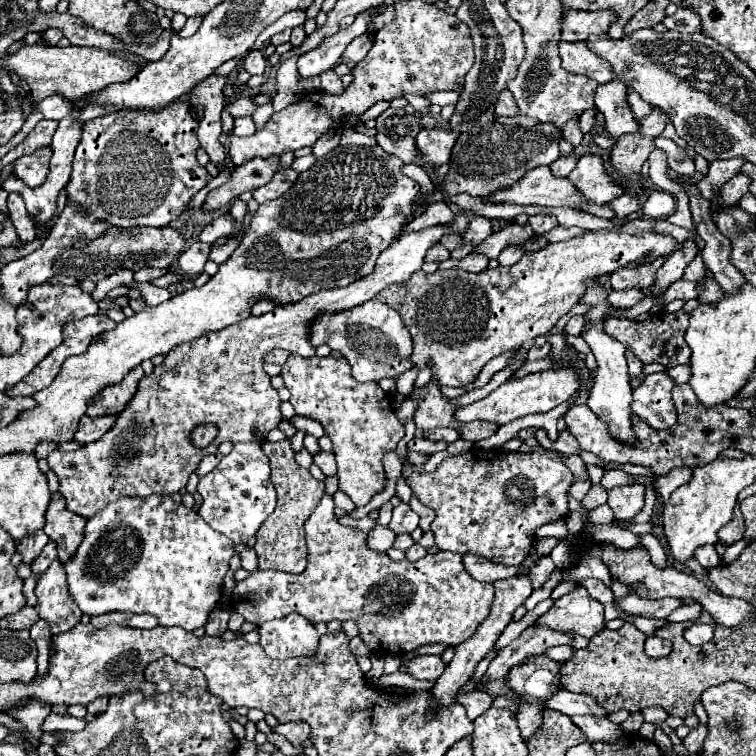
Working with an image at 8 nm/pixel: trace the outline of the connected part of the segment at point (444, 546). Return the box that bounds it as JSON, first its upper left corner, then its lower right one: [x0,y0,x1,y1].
[410,450,572,564]

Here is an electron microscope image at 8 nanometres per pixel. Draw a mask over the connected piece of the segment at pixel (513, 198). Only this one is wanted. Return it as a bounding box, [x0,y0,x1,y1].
[486,166,614,218]

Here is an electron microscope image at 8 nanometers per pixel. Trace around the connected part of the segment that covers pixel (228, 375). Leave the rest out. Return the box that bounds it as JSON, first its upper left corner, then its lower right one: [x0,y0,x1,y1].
[48,210,478,518]

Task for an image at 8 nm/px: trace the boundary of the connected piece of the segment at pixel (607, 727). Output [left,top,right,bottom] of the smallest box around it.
[572,716,622,742]

